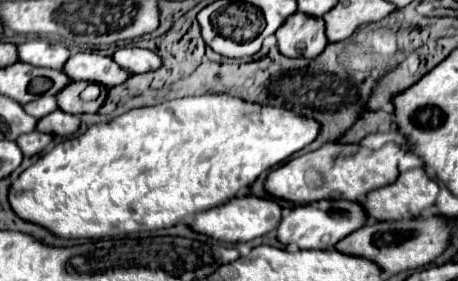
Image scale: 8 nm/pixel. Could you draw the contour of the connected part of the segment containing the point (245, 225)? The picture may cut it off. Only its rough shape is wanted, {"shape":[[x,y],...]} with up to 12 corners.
{"shape":[[234,197],[202,211],[190,227],[242,243],[274,231],[282,205],[272,197]]}

